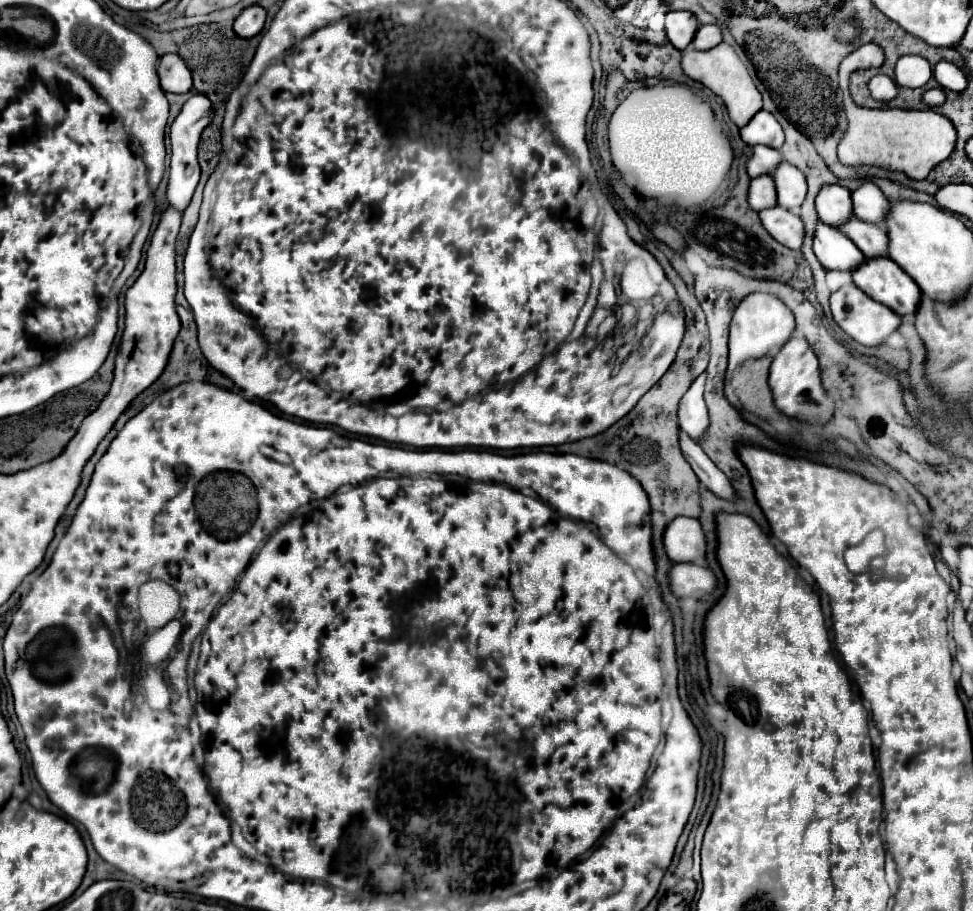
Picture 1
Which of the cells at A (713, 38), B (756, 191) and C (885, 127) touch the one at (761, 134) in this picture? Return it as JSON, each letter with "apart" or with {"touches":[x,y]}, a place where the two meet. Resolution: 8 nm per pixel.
{"A":"apart","B":"apart","C":"apart"}

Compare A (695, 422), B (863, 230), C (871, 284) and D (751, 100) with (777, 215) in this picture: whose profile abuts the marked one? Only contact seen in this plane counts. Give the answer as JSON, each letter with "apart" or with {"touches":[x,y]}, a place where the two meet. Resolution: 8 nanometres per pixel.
{"A":"apart","B":"apart","C":"apart","D":"apart"}

